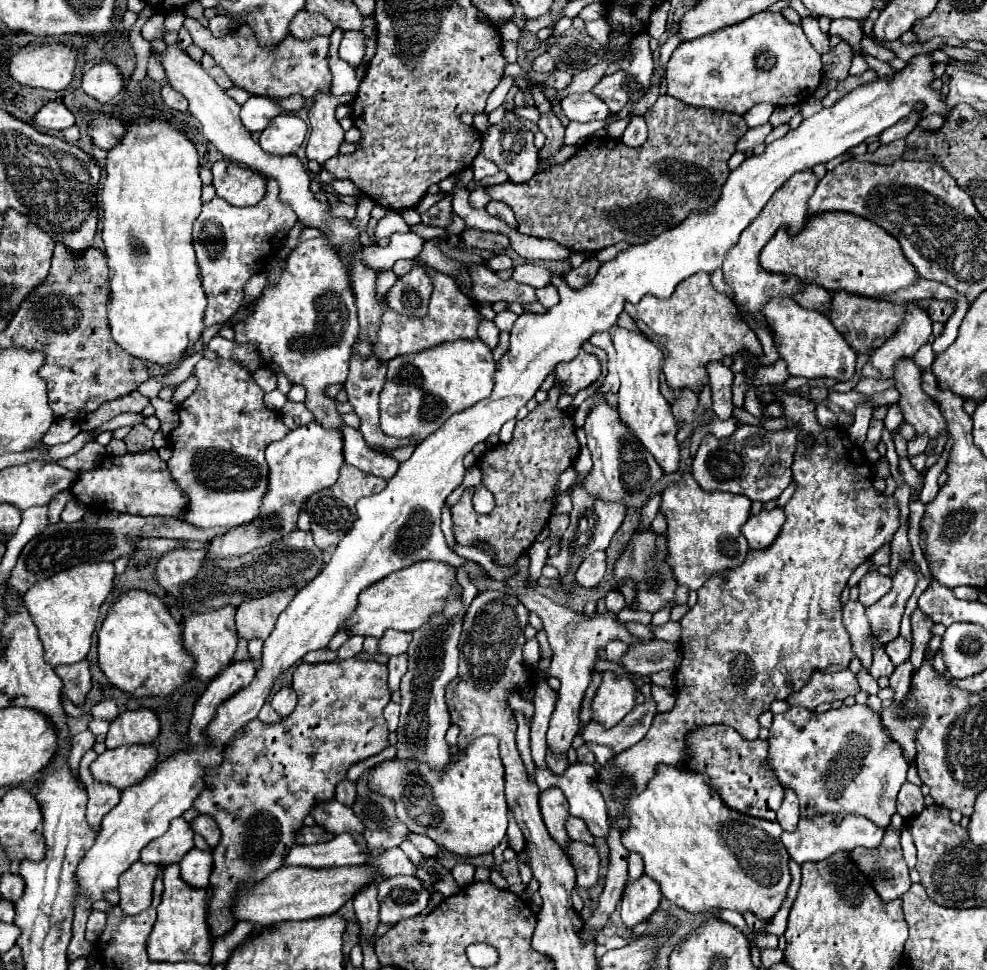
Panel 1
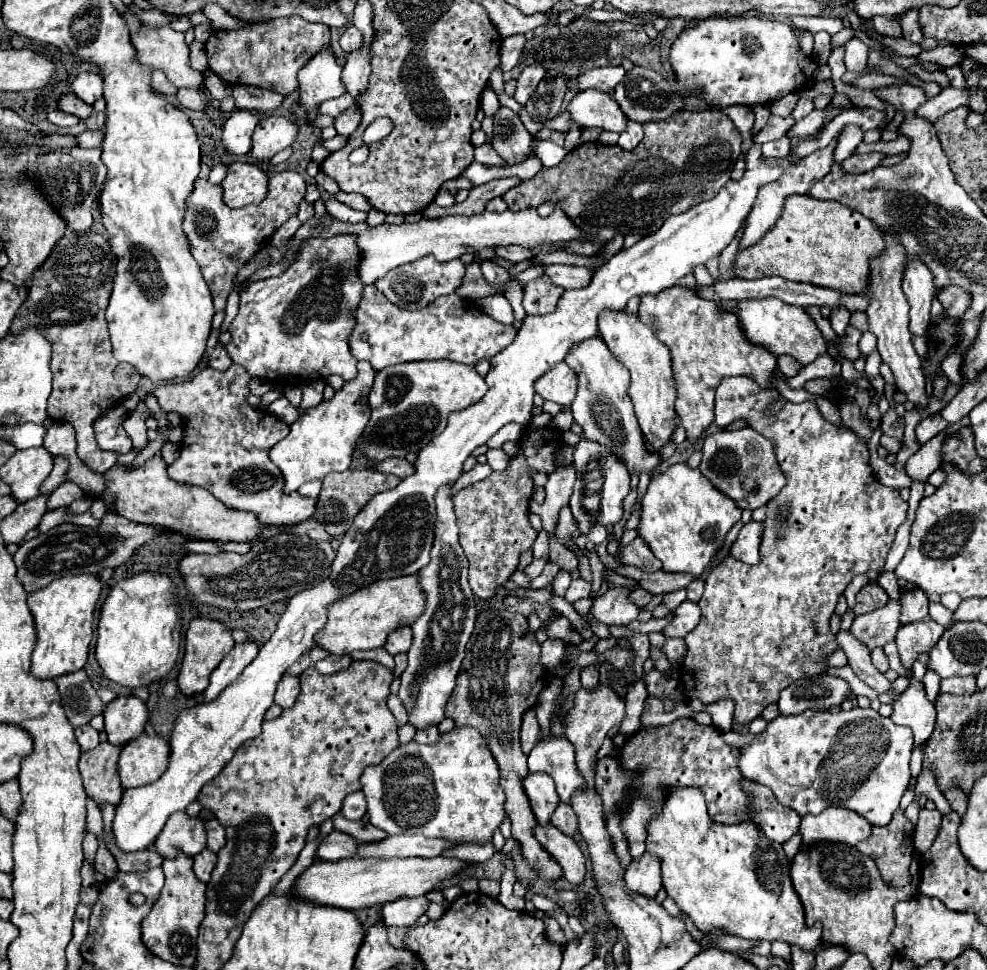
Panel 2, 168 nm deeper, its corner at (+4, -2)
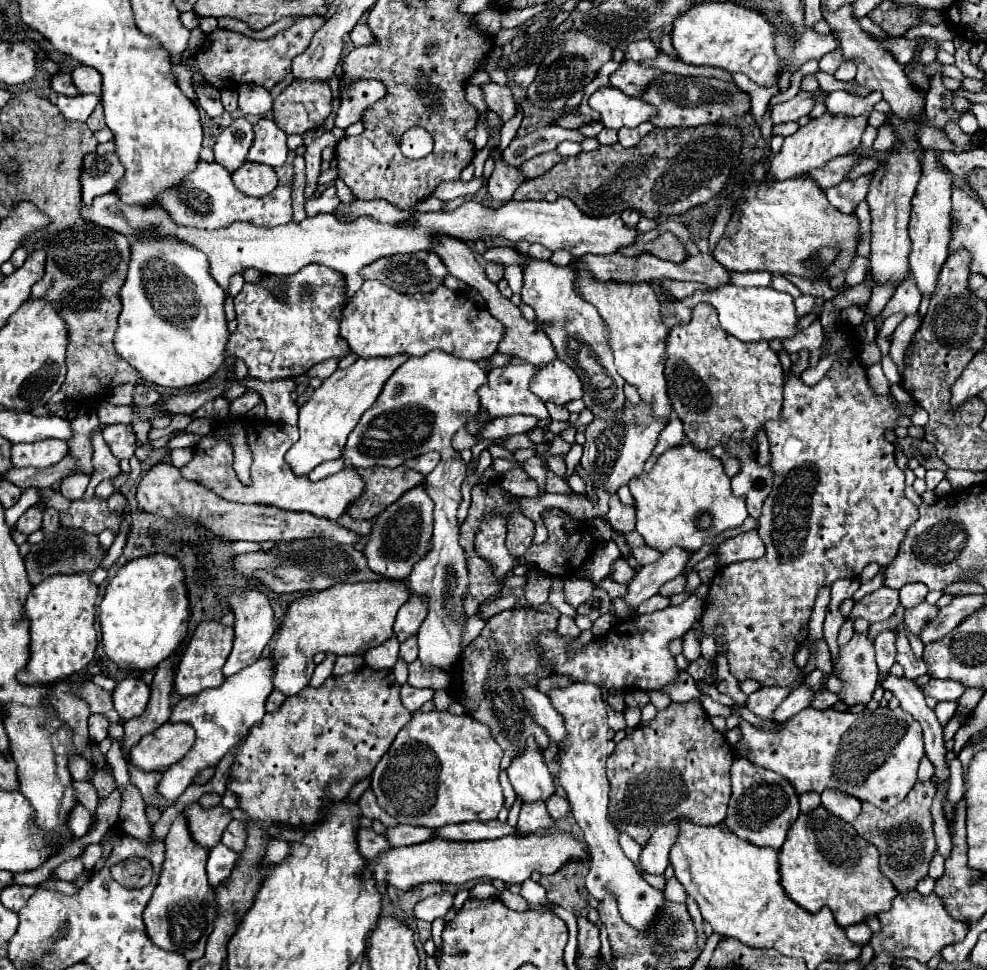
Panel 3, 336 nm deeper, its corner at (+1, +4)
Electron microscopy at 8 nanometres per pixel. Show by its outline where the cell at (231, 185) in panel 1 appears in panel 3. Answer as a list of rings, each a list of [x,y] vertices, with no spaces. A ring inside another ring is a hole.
[[[245,162],[243,168],[233,174],[233,182],[247,196],[267,196],[277,186],[277,174],[271,166]]]

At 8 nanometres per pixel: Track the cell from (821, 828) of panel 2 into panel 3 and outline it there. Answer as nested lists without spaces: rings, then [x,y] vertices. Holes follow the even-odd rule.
[[[825,790],[821,794],[821,802],[831,814],[843,818],[849,824],[853,824],[861,812],[861,802],[857,798],[851,798],[847,794],[839,794],[837,790]]]

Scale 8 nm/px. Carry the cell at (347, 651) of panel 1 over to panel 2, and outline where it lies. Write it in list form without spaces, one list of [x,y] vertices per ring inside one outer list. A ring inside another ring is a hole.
[[[328,654],[324,660],[316,662],[316,670],[322,672],[322,674],[334,674],[336,670],[342,670],[342,668],[348,668],[352,662],[350,654],[344,654],[344,656],[336,656],[336,654]]]

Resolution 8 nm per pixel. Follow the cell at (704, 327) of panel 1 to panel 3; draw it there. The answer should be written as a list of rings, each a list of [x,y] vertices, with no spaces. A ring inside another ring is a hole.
[[[699,304],[693,308],[693,318],[685,326],[675,326],[667,340],[667,362],[665,378],[669,384],[669,400],[673,412],[681,418],[687,440],[701,450],[711,450],[715,446],[727,446],[735,432],[741,432],[741,440],[753,442],[749,456],[757,454],[757,432],[767,420],[779,420],[783,404],[783,368],[777,352],[769,344],[743,344],[735,336],[721,330],[715,308],[709,304]]]

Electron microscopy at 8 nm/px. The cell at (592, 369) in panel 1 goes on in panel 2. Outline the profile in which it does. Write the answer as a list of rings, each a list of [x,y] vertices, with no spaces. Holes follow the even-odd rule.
[[[560,362],[556,368],[546,372],[536,380],[536,392],[544,400],[552,400],[556,404],[570,404],[576,396],[576,374],[568,364]]]

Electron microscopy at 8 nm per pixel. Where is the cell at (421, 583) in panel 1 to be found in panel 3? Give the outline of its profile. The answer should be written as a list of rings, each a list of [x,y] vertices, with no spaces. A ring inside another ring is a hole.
[[[401,580],[357,582],[331,586],[313,596],[297,598],[289,604],[285,620],[279,624],[279,636],[273,644],[273,686],[285,696],[301,692],[315,670],[313,656],[317,652],[335,652],[341,656],[365,654],[383,644],[393,634],[397,610],[409,600],[407,584]]]

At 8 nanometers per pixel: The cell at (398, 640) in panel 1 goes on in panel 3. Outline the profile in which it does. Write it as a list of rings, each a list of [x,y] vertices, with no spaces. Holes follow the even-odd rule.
[[[411,594],[409,600],[399,608],[397,620],[395,620],[395,636],[399,642],[411,638],[417,634],[423,618],[427,616],[427,602],[419,598],[419,594]]]

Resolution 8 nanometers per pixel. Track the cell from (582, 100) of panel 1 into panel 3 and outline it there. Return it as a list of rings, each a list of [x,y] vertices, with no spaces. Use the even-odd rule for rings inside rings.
[[[599,88],[591,98],[589,106],[601,114],[605,128],[635,128],[651,120],[657,110],[655,106],[641,102],[641,98],[629,98],[617,88]]]

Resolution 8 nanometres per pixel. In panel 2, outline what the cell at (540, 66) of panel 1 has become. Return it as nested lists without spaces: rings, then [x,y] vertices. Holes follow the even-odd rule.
[[[530,64],[522,70],[522,74],[518,76],[517,88],[514,94],[514,98],[518,100],[519,104],[524,106],[530,100],[530,96],[534,94],[538,82],[544,78],[544,74],[546,74],[546,70],[540,64]]]

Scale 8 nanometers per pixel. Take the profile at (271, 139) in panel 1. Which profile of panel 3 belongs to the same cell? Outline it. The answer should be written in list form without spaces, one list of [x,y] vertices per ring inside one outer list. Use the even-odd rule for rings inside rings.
[[[261,118],[253,130],[255,130],[255,138],[249,150],[249,160],[267,164],[273,168],[283,166],[289,152],[285,144],[287,134],[281,128],[277,128],[275,122],[269,118]]]

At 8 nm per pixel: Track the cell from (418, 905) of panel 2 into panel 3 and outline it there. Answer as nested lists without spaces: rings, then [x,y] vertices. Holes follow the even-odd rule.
[[[443,892],[443,894],[435,894],[435,896],[421,900],[415,906],[415,918],[425,920],[425,922],[433,922],[435,918],[443,918],[449,912],[449,908],[453,906],[453,898],[455,898],[453,894]]]

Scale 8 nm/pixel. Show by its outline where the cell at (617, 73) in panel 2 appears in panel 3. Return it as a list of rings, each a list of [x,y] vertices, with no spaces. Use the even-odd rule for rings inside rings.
[[[625,60],[625,66],[621,66],[621,70],[611,76],[611,86],[619,88],[627,96],[639,98],[647,90],[647,86],[655,82],[657,78],[661,78],[663,74],[665,72],[659,68],[645,68],[635,62]]]

